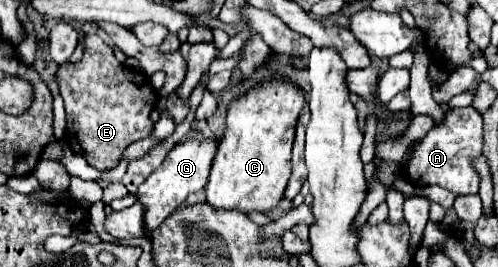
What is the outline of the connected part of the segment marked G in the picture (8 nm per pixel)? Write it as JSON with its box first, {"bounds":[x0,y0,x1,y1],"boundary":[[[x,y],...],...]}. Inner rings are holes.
{"bounds":[136,135,220,235],"boundary":[[[204,135],[192,137],[180,145],[176,145],[168,157],[162,161],[162,165],[138,187],[136,197],[146,207],[146,231],[150,235],[152,229],[156,229],[176,207],[180,207],[190,193],[196,193],[204,189],[210,173],[210,163],[216,155],[216,145],[220,139],[208,139]]]}

